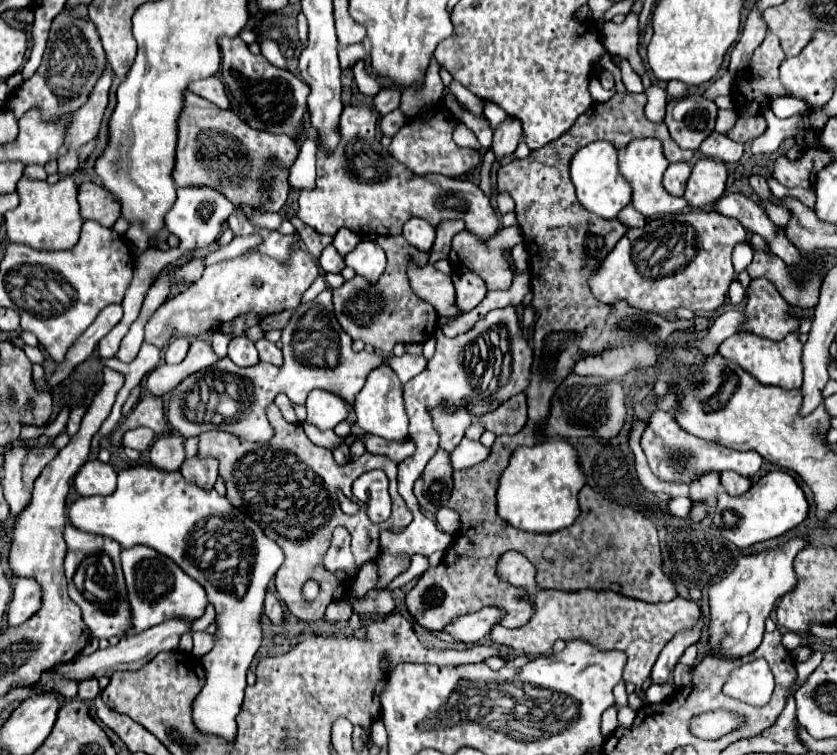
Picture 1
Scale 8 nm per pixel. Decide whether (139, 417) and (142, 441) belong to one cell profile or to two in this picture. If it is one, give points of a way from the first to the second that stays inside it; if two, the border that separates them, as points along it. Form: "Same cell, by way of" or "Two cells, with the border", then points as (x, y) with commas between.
Two cells, with the border (124, 445), (123, 435), (128, 430), (131, 429), (138, 429), (139, 427), (148, 427), (156, 433), (156, 436)

